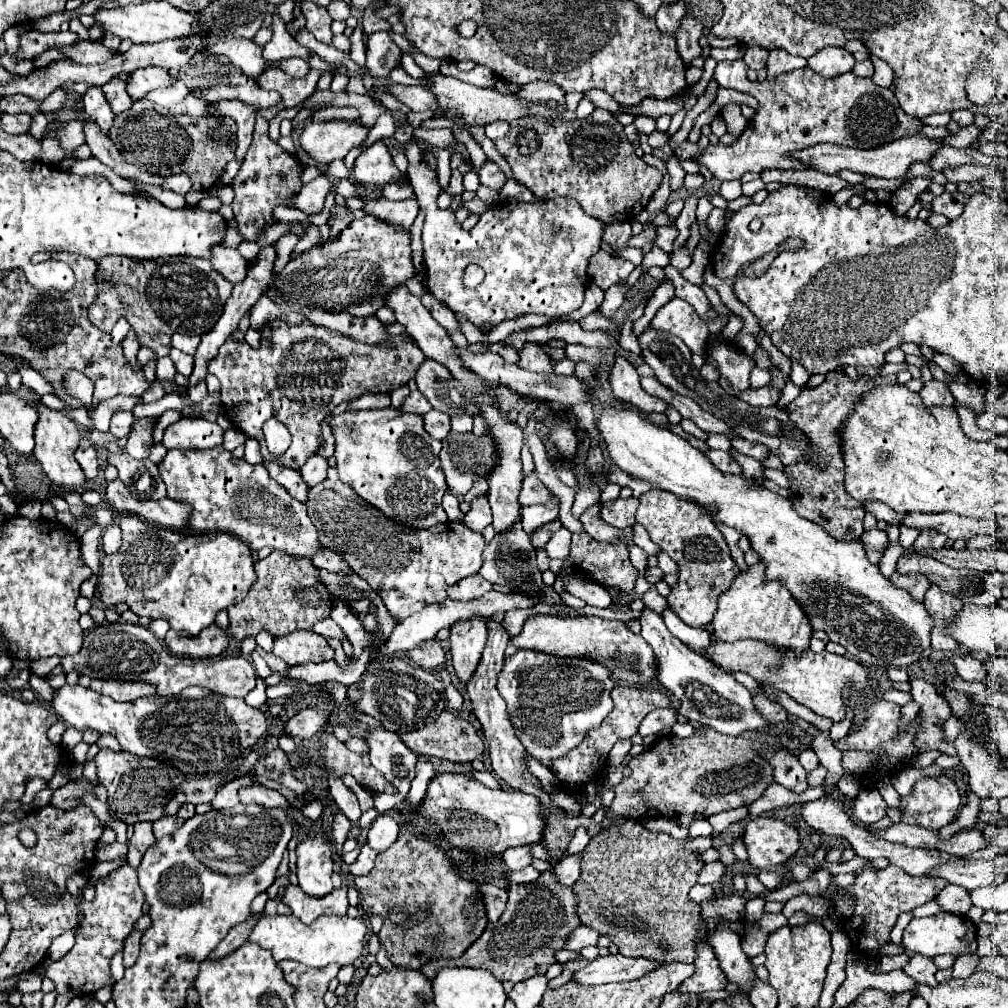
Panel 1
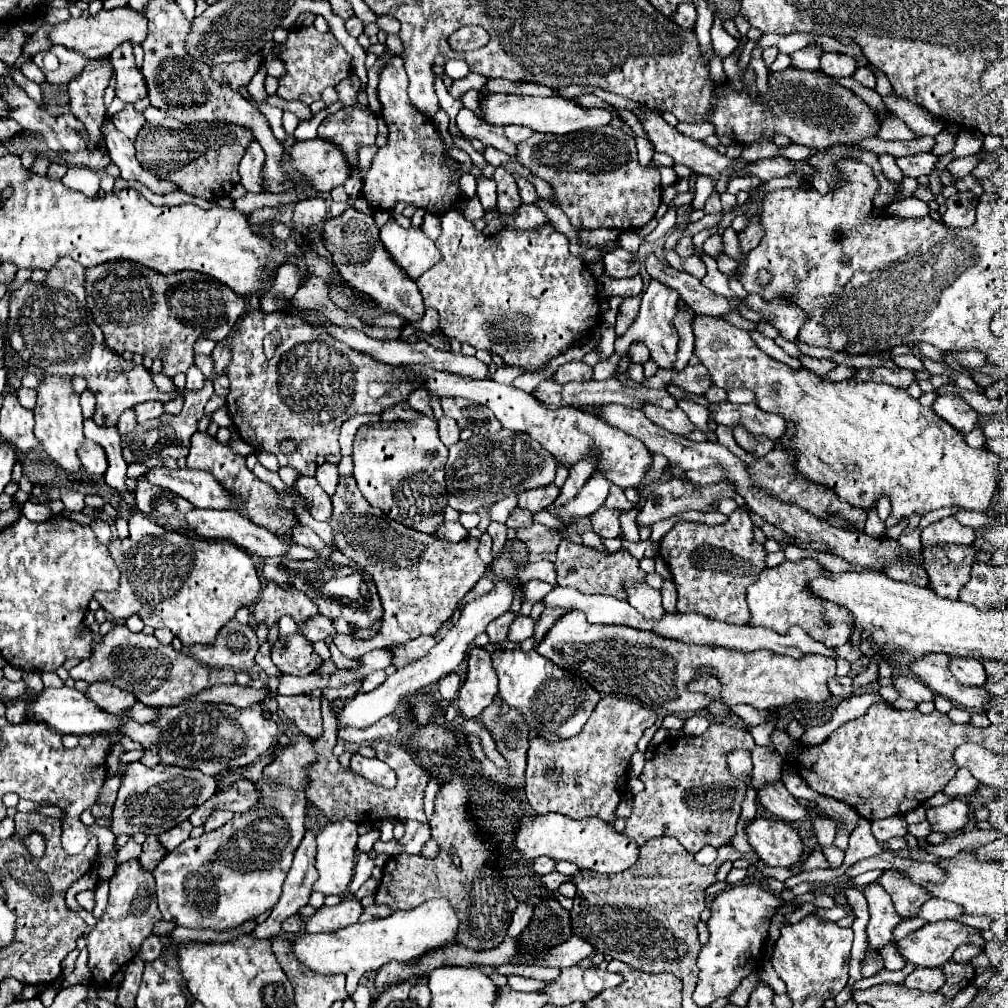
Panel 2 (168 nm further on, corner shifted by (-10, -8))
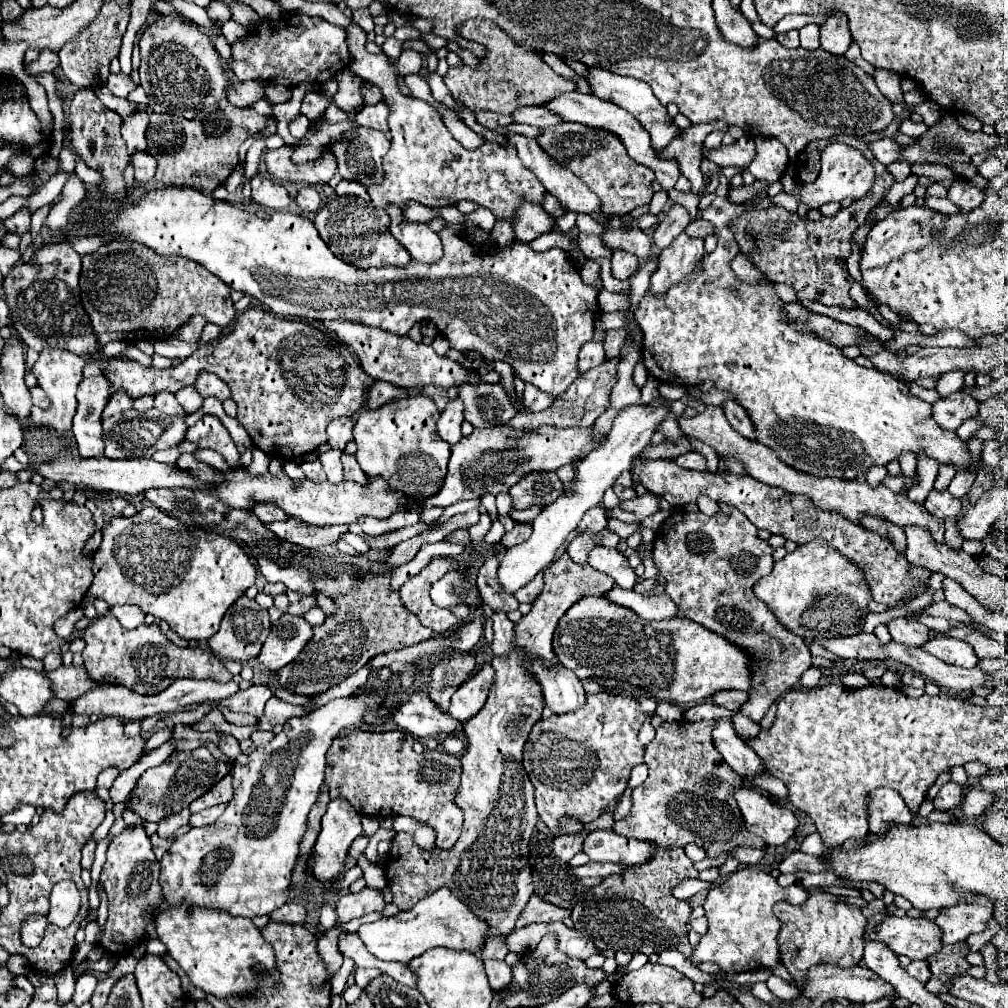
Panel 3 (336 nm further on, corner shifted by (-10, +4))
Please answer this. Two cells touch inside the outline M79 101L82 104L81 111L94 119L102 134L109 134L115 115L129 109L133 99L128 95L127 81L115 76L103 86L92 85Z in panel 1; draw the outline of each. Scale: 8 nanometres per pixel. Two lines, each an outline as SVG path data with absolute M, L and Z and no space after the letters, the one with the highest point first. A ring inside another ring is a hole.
M113 77L103 85L103 91L114 115L121 114L122 111L131 107L133 99L128 95L127 81L124 81L124 79Z
M92 85L79 101L82 104L81 111L86 112L91 119L94 119L95 125L102 131L102 134L109 134L115 115L110 108L110 103L106 100L103 86Z

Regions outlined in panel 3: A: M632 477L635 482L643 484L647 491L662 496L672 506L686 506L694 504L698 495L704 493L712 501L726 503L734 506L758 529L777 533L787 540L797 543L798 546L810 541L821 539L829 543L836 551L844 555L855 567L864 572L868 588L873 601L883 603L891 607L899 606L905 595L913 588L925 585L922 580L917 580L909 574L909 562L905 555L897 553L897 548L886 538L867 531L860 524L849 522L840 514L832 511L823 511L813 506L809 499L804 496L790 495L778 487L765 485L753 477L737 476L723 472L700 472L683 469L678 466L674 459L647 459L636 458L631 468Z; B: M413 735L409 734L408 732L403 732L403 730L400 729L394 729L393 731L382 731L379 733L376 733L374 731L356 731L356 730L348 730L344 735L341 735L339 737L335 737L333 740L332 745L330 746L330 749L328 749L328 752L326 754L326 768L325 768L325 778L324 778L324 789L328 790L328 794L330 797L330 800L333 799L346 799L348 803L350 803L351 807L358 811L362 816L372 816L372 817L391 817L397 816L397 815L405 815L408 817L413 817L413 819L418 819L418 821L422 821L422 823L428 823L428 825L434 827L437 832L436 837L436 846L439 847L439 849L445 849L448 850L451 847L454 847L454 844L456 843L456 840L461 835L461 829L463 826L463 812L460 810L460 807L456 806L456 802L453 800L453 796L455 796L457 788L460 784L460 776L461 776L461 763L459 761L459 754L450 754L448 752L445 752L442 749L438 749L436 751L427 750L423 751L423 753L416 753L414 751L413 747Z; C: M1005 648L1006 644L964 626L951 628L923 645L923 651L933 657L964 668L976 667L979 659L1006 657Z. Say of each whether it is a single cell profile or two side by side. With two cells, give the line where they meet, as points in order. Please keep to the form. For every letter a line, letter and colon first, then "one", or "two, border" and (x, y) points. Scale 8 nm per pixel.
A: one
B: one
C: two, border (944, 635), (965, 641), (979, 658)

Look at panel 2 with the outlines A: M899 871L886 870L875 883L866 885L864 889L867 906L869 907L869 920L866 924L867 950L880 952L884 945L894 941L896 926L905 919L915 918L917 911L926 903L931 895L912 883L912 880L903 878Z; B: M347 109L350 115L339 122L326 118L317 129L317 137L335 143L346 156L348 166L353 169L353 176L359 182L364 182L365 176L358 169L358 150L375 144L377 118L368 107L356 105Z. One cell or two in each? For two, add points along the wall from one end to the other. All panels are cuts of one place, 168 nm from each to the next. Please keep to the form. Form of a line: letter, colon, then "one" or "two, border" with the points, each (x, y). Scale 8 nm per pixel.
A: two, border (877, 882), (890, 898), (895, 910), (905, 918)
B: one

